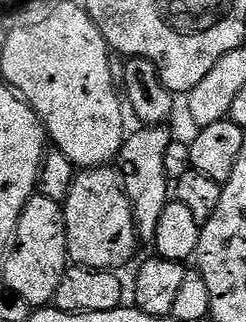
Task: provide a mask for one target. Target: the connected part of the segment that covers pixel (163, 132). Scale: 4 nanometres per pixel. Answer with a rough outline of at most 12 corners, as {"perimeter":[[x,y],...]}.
{"perimeter":[[165,126],[126,135],[115,164],[137,239],[171,202]]}

